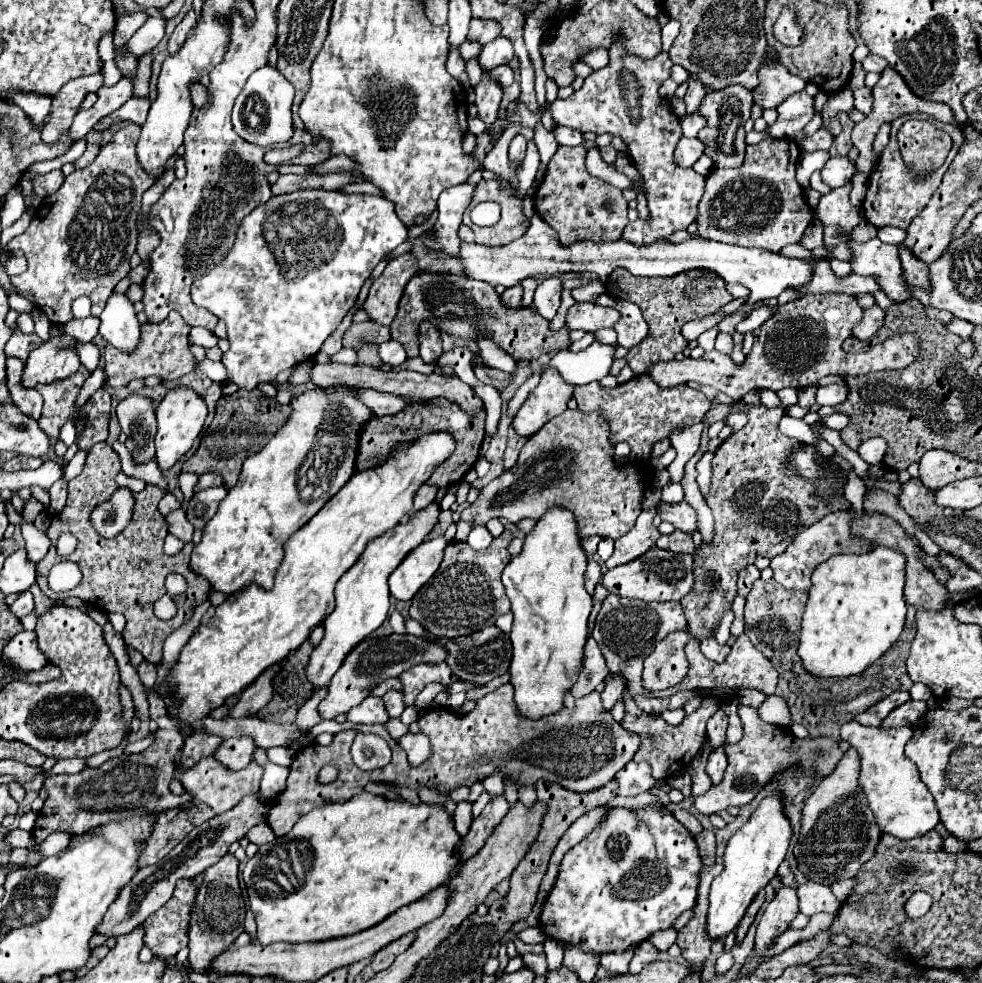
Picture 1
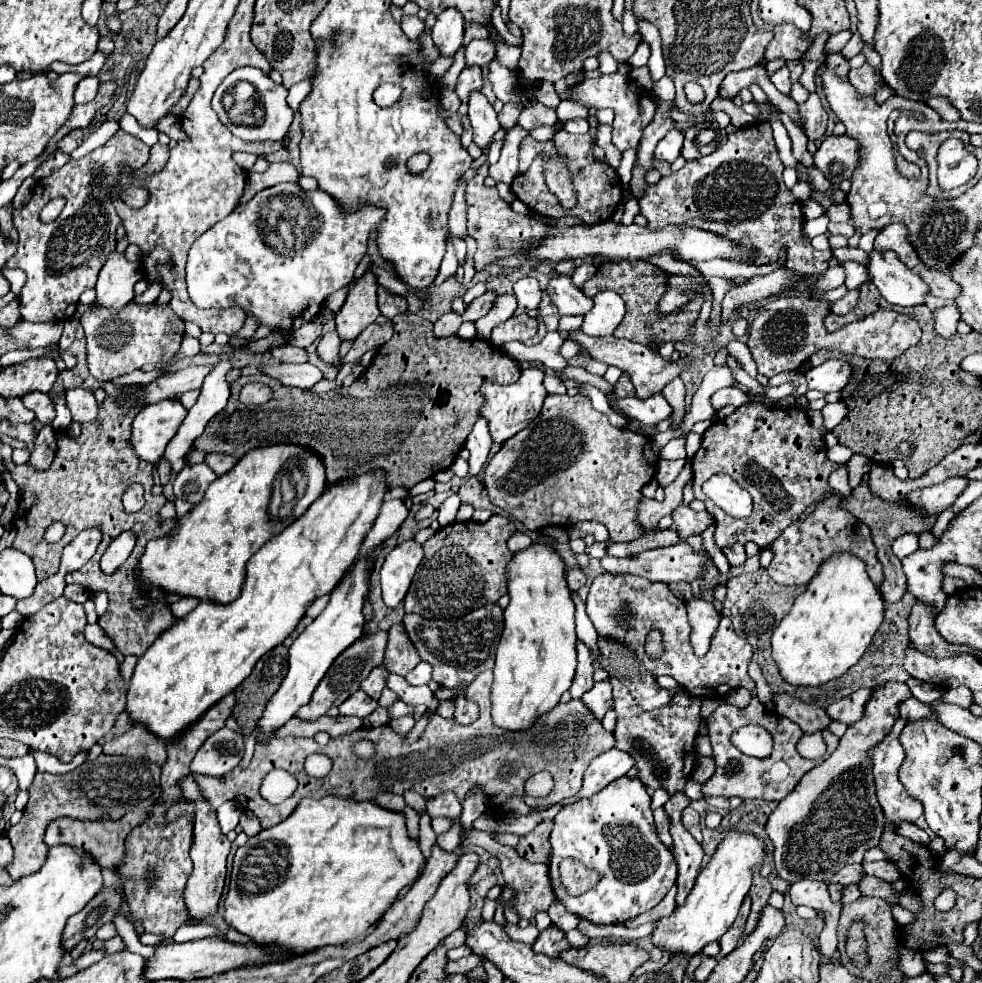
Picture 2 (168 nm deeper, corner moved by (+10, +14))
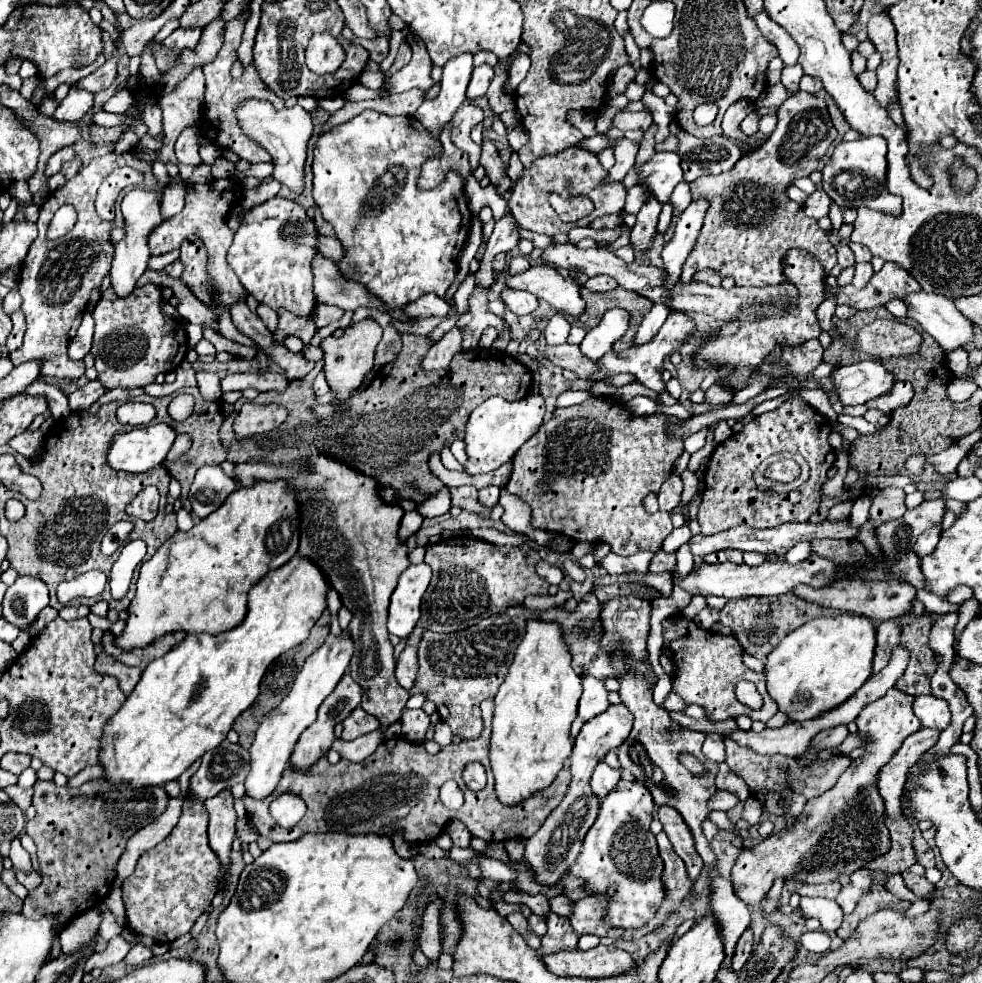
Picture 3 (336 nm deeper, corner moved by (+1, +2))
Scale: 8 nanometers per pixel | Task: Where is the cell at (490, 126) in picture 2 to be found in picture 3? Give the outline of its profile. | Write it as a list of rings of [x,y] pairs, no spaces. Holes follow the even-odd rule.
[[[490,138],[482,140],[482,158],[480,158],[480,164],[486,168],[486,174],[490,176],[490,182],[498,184],[498,194],[502,194],[504,190],[510,188],[510,178],[506,176],[502,160],[498,156],[498,148],[496,148],[494,140],[490,140]]]

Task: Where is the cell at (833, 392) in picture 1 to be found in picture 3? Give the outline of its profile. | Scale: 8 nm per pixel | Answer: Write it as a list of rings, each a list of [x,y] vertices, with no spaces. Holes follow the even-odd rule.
[[[864,360],[836,368],[830,374],[830,380],[842,404],[864,404],[886,394],[894,384],[890,372],[876,360]]]

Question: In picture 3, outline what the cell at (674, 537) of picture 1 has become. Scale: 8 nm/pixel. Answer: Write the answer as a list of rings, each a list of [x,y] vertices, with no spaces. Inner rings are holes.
[[[664,550],[654,552],[654,558],[650,562],[650,572],[652,574],[664,572],[664,570],[670,572],[674,568],[676,568],[676,552],[664,552]]]

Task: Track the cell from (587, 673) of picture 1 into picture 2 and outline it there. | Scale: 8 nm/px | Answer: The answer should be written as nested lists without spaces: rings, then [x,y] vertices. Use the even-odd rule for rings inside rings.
[[[577,642],[577,672],[571,684],[571,696],[581,698],[595,682],[593,682],[593,666],[589,660],[589,648],[583,642]]]

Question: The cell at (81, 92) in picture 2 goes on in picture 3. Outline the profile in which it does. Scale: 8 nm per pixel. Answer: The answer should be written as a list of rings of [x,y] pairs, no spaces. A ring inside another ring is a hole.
[[[70,86],[68,96],[60,102],[54,118],[56,120],[80,120],[92,110],[92,106],[94,106],[94,94]]]

